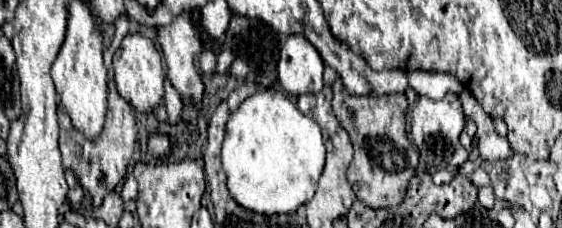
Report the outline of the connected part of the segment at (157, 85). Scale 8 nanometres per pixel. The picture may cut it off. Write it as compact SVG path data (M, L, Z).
M140 33L126 35L122 45L114 53L114 73L116 73L118 93L136 111L148 113L162 101L162 97L164 97L164 67L162 67L162 55L154 47L152 39L140 35Z

